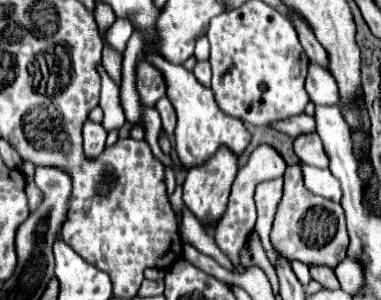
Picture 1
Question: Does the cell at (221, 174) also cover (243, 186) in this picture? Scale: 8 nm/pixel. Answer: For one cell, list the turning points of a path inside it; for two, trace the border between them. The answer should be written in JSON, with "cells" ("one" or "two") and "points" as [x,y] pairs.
{"cells":"two","points":[[212,231],[226,213],[231,187],[236,179],[239,167]]}

